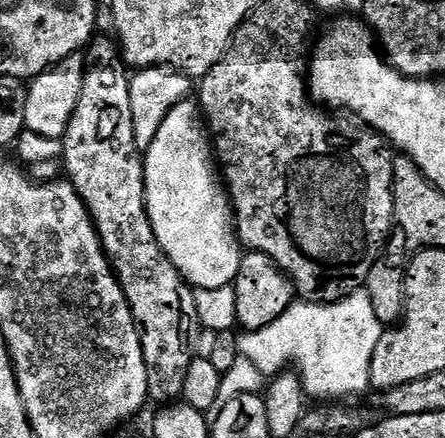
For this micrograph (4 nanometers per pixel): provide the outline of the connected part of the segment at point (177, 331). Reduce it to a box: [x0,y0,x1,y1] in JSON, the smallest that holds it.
[60,37,199,404]

